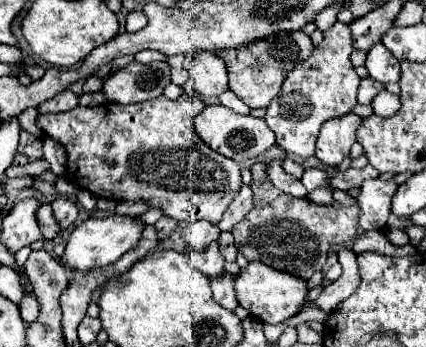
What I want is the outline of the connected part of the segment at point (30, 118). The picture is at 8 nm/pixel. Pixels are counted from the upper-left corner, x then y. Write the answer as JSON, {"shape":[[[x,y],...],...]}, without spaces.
{"shape":[[[30,107],[30,109],[24,109],[24,111],[18,115],[18,121],[20,121],[20,127],[26,129],[28,133],[32,133],[32,135],[42,135],[40,129],[36,127],[36,115],[38,115],[38,111],[36,111],[34,107]]]}

